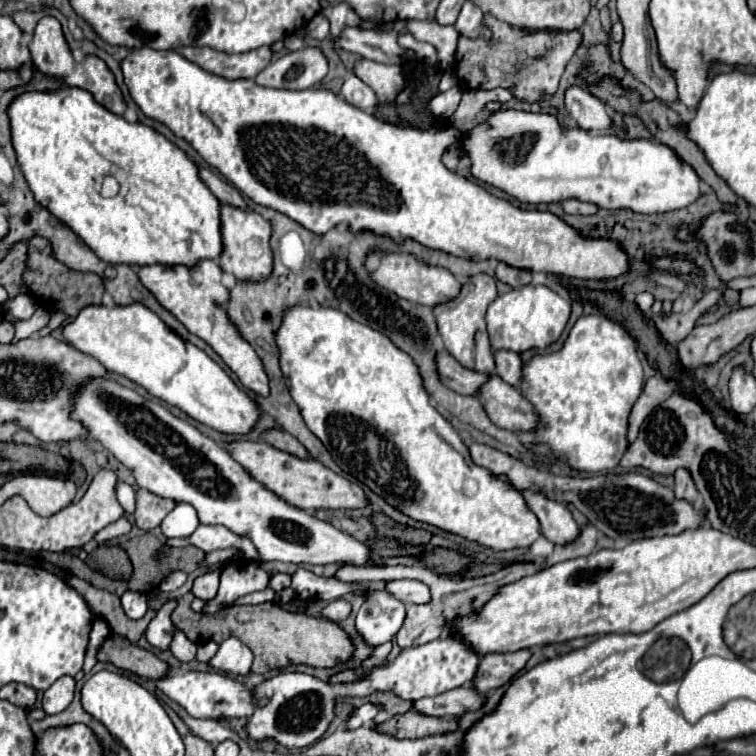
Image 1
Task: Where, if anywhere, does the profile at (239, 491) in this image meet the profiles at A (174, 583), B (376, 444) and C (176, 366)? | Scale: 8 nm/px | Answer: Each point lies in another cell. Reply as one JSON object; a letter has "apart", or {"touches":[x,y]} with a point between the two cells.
{"A":"apart","B":"apart","C":{"touches":[157,400]}}

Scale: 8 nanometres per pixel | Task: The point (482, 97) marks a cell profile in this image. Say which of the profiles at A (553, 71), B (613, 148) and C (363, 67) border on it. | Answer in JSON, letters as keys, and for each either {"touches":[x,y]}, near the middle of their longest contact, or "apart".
{"A":{"touches":[492,88]},"B":{"touches":[476,124]},"C":"apart"}

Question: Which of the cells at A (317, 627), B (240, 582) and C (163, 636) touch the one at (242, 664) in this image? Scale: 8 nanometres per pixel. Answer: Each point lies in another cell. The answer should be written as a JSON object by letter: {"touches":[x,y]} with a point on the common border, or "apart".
{"A":{"touches":[242,643]},"B":"apart","C":"apart"}

